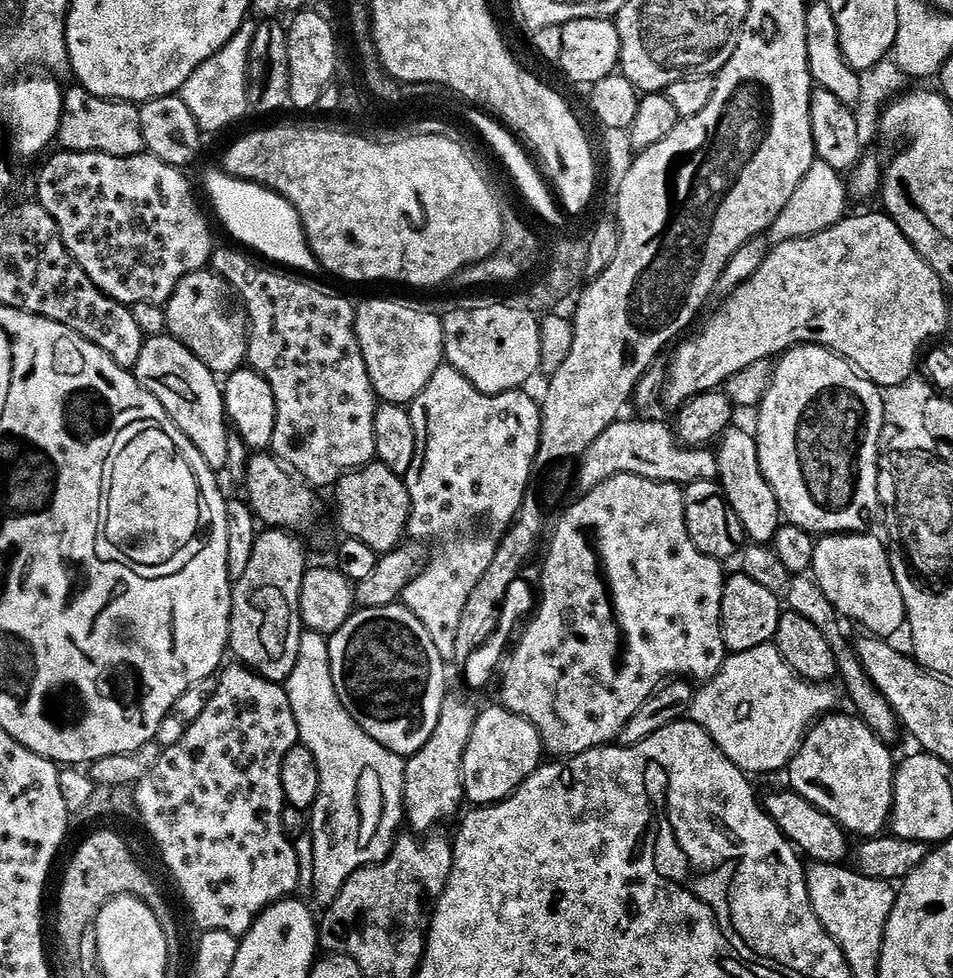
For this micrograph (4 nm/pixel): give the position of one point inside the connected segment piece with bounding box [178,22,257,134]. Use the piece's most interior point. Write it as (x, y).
(217, 92)

